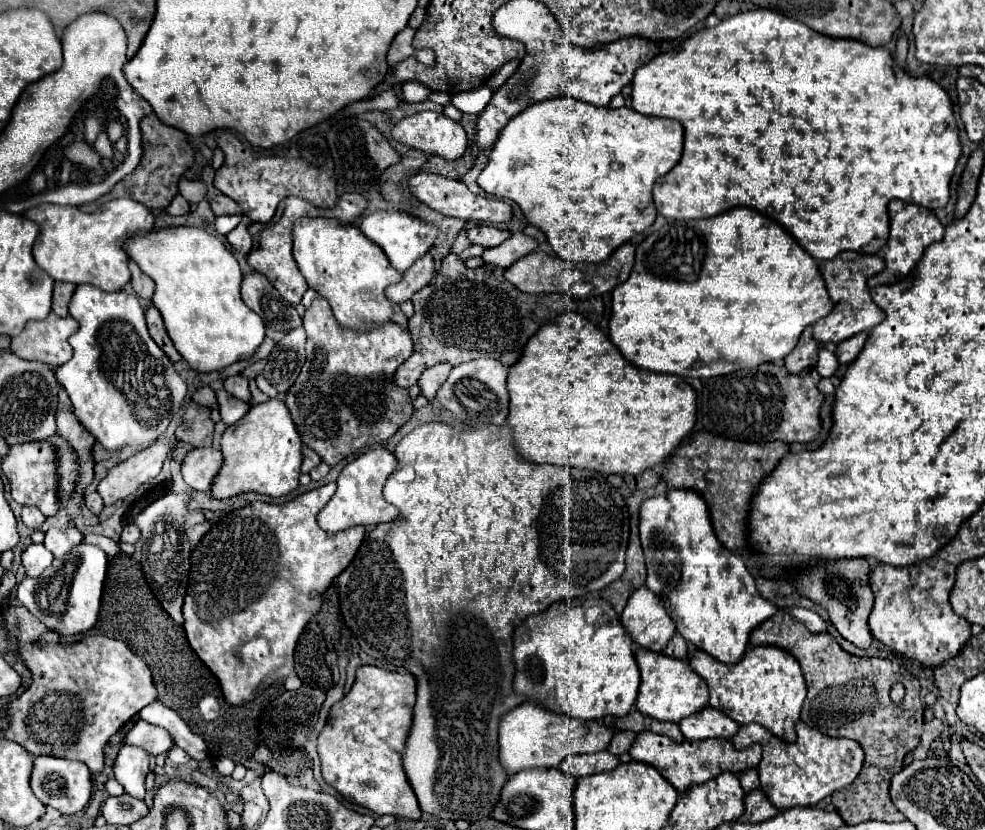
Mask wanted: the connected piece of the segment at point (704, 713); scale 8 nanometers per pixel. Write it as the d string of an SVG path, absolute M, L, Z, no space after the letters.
M705 706L701 712L691 714L679 722L679 728L687 740L703 740L703 738L733 738L739 730L739 724L731 720L725 712Z

